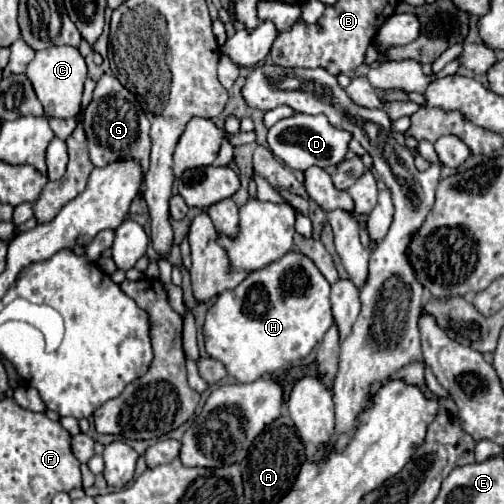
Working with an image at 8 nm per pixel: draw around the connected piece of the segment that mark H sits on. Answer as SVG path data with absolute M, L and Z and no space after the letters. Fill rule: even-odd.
M290 249L282 259L250 273L238 287L218 295L206 315L204 341L208 355L222 361L232 377L240 383L254 383L288 363L308 357L332 325L330 283L312 259ZM284 269L304 269L304 273L312 277L312 289L300 293L300 297L284 297L284 293L280 293L280 277L284 277Z

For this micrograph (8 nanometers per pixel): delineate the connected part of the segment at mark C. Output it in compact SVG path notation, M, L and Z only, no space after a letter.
M54 45L44 51L36 51L36 57L28 63L26 69L26 77L34 85L34 91L46 109L46 115L60 119L68 119L78 113L86 75L86 61L72 45Z

